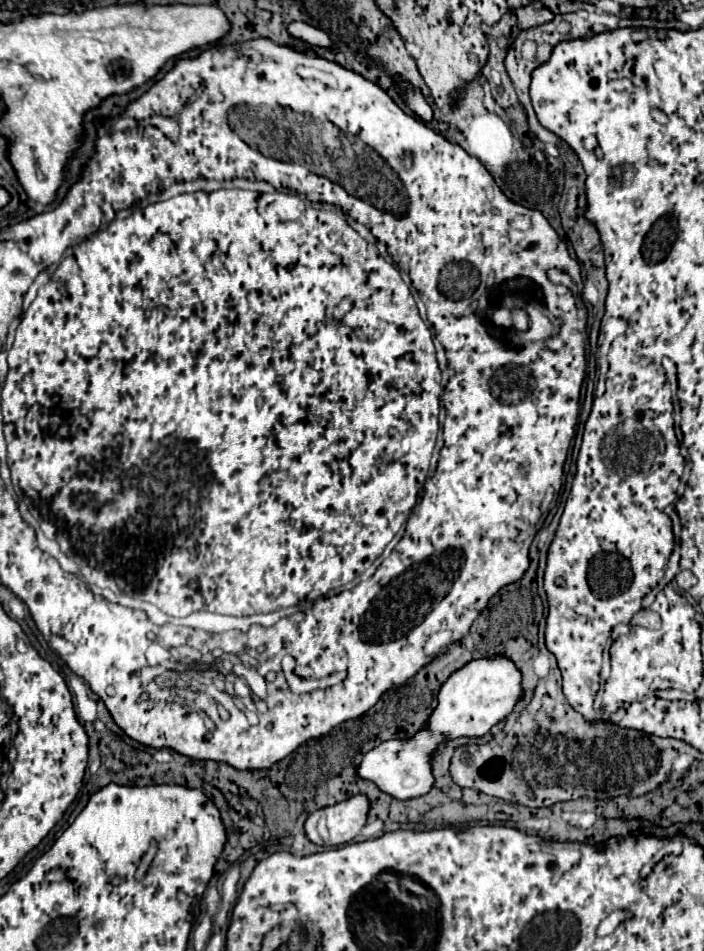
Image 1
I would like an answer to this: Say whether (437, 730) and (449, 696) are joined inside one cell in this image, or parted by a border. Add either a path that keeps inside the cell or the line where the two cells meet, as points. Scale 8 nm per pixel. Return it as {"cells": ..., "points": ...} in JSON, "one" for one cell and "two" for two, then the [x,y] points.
{"cells":"one","points":[[444,713]]}

